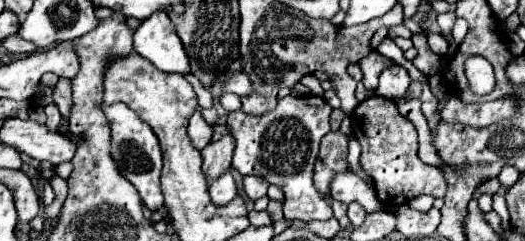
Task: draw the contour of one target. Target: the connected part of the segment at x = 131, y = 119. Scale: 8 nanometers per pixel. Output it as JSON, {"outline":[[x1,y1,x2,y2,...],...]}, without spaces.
{"outline":[[121,103,103,107,103,113,107,115,109,123,111,123,111,155,117,161,123,177,127,177,127,181,133,183,133,187,139,191,143,203,151,209,157,211,163,207,163,193,159,189,159,171,161,171,161,149,159,149,159,141,155,137,155,133,151,131,151,127,143,121,139,121,139,117]]}

